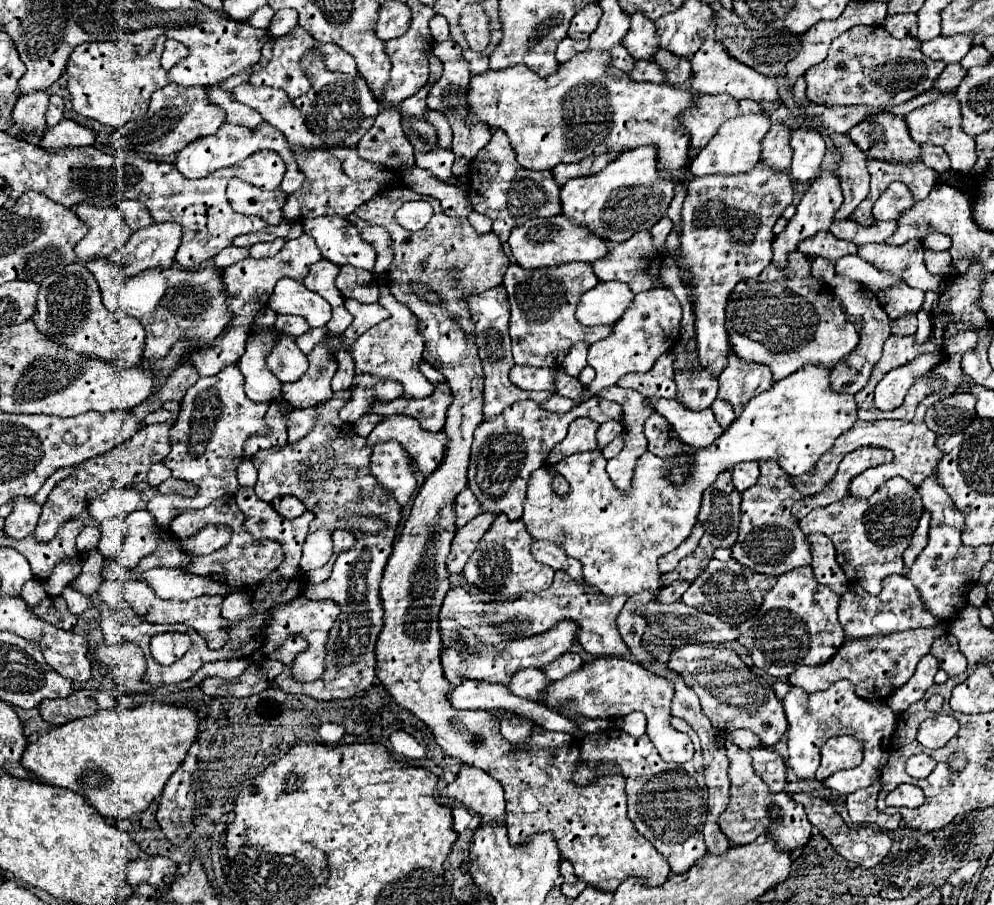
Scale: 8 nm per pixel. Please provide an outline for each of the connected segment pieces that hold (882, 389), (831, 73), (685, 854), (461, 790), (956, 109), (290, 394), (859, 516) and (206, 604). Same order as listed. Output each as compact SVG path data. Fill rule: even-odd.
M938 353L934 355L920 355L918 359L914 359L912 363L904 365L904 367L896 367L892 369L888 375L884 375L884 379L876 385L874 391L874 405L880 411L894 411L896 407L902 405L906 391L910 389L910 385L916 381L916 377L920 377L922 373L926 373L928 369L932 369L942 361L942 357Z
M852 27L830 43L828 57L806 71L806 97L818 105L900 105L928 91L946 65L932 61L920 51L920 41L914 37L894 39L884 27Z
M672 717L672 727L690 735L696 747L692 761L684 765L668 765L660 759L656 747L650 745L650 739L646 735L634 739L622 729L606 729L596 735L586 735L582 739L582 755L574 773L574 781L576 785L588 785L596 777L598 765L616 765L626 777L628 817L634 821L636 831L644 835L660 855L664 855L674 873L684 873L700 857L706 855L702 829L708 811L708 789L704 783L702 749L698 735L692 731L692 727L676 717Z
M462 765L456 779L446 785L440 795L464 803L468 809L476 811L484 821L504 821L506 817L502 785L482 769Z
M944 95L940 99L936 99L934 103L928 103L924 107L914 109L912 113L906 115L906 125L908 131L912 135L912 139L916 143L932 143L932 145L940 145L946 149L948 157L952 159L952 171L958 173L968 173L974 163L976 163L976 149L974 149L974 139L968 137L962 131L962 115L960 115L960 103L956 99L956 95Z
M316 345L316 349L308 355L308 363L308 371L298 381L282 385L282 397L292 407L306 409L332 397L330 379L338 369L334 355L328 353L326 345Z
M892 477L868 499L846 497L810 511L802 517L800 529L804 535L824 533L830 537L836 547L836 561L844 569L850 585L860 585L870 595L878 595L884 577L904 571L902 553L916 531L922 511L924 507L916 487L902 477Z
M124 581L122 599L126 603L130 603L134 613L144 617L144 621L150 621L150 623L184 623L184 625L196 629L208 641L210 649L220 649L224 643L228 643L226 629L232 623L220 615L222 597L198 597L192 601L164 601L164 599L158 599L144 581Z

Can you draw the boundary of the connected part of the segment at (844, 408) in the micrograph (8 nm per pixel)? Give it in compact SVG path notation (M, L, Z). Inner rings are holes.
M804 365L796 373L774 383L772 389L754 397L744 407L742 417L736 419L714 445L710 445L708 449L694 449L696 457L692 463L692 473L688 475L688 481L682 487L674 487L668 481L668 473L674 467L672 459L664 461L648 451L640 457L640 461L636 465L632 491L628 495L620 493L606 473L606 459L602 457L602 447L606 447L612 439L616 439L620 435L622 427L618 421L602 423L598 429L600 449L586 451L586 453L574 453L556 465L556 471L560 475L566 475L566 481L570 483L570 495L560 497L552 491L552 473L546 471L546 467L540 467L540 469L536 469L536 473L532 473L528 489L526 489L524 515L522 515L522 521L526 523L528 533L534 539L550 539L558 545L564 545L566 553L570 557L576 557L582 563L584 581L598 587L604 595L636 595L642 591L656 593L660 589L660 571L656 565L658 557L676 549L690 535L690 531L696 523L698 511L700 511L702 493L716 479L716 475L720 471L732 469L740 461L774 459L774 461L782 463L782 469L788 475L802 475L802 473L810 471L814 467L814 463L834 445L836 437L846 433L858 421L854 395L844 395L844 393L832 391L828 373L830 373L830 369L824 369L824 365L822 367L820 365Z

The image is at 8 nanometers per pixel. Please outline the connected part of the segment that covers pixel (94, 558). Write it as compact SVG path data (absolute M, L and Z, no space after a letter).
M96 549L84 553L82 571L80 571L80 575L74 579L74 583L72 583L74 589L86 593L88 597L96 595L100 583L104 581L104 579L102 579L102 573L100 573L100 571L102 571L102 563L104 563L104 557L102 557Z

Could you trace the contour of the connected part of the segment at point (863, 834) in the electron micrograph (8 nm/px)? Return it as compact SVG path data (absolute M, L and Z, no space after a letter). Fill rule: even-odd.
M796 793L796 795L792 795L792 799L804 805L810 823L818 829L818 833L820 833L822 837L828 839L830 845L834 845L834 849L836 849L844 859L848 859L848 861L852 861L852 863L858 863L858 865L862 865L862 867L874 867L874 865L878 865L878 863L888 855L888 851L890 851L890 847L892 847L892 839L890 839L890 835L888 835L886 831L876 829L876 827L858 827L858 829L852 829L852 827L848 827L848 825L844 823L844 819L834 811L834 807L832 807L830 803L826 803L824 799L812 797L812 795L808 795L808 793Z

